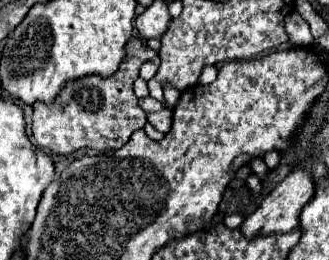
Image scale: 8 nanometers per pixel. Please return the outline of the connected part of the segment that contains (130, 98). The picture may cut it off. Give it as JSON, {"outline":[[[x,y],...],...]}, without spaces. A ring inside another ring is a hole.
{"outline":[[[133,37],[125,47],[125,59],[119,69],[109,77],[81,77],[73,83],[67,83],[61,89],[61,95],[51,105],[35,103],[33,105],[33,137],[41,149],[53,151],[57,155],[69,155],[81,147],[91,147],[97,151],[119,149],[123,147],[131,133],[143,129],[147,123],[147,113],[139,107],[133,93],[133,81],[139,77],[143,65],[141,53],[145,51],[141,39]]]}

